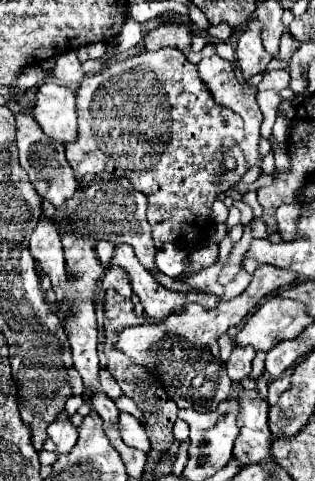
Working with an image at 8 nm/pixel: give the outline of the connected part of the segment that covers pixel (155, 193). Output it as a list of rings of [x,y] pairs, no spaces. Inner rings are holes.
[[[163,47],[163,49],[159,49],[159,51],[143,51],[143,53],[139,53],[139,55],[133,55],[133,57],[123,59],[123,61],[111,61],[111,63],[107,63],[99,73],[87,75],[87,77],[83,79],[81,87],[77,89],[77,117],[79,117],[79,129],[77,129],[79,135],[77,135],[77,141],[65,145],[67,161],[71,163],[71,167],[73,167],[73,171],[75,171],[75,177],[77,177],[77,179],[81,179],[81,177],[87,175],[87,173],[93,173],[93,175],[113,173],[113,175],[121,175],[121,177],[129,179],[129,181],[133,183],[133,187],[147,197],[147,221],[149,221],[149,225],[151,225],[151,233],[153,233],[153,237],[155,237],[153,243],[155,243],[155,249],[157,249],[157,251],[161,251],[165,243],[183,243],[183,245],[187,245],[187,247],[197,247],[197,245],[201,245],[201,243],[205,243],[205,241],[211,239],[211,233],[209,233],[209,231],[211,231],[213,225],[207,225],[207,223],[211,223],[211,217],[209,217],[209,215],[211,215],[213,201],[217,199],[219,193],[223,193],[223,191],[227,191],[229,187],[233,187],[233,185],[243,177],[243,173],[247,171],[245,161],[243,161],[243,155],[241,155],[241,149],[239,149],[239,141],[243,139],[243,123],[241,123],[241,117],[239,117],[235,111],[225,109],[225,107],[217,105],[217,103],[211,99],[209,89],[205,87],[205,83],[203,83],[201,77],[199,77],[197,65],[189,63],[187,57],[185,57],[185,53],[181,53],[179,49],[173,49],[173,47]],[[225,137],[233,137],[237,145],[225,151],[225,149],[221,147],[221,143],[223,143]],[[225,153],[229,153],[229,155],[233,155],[233,157],[237,159],[237,169],[235,169],[235,171],[227,171],[223,183],[215,183],[215,175],[221,173],[219,163],[221,163],[221,157],[223,157]]]

